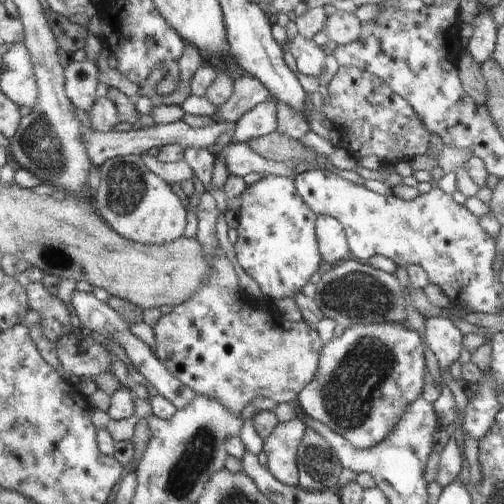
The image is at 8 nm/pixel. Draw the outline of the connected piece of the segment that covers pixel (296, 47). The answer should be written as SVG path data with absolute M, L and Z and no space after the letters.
M298 33L288 41L288 48L296 59L296 66L302 74L317 78L323 71L326 54L313 39L308 40Z

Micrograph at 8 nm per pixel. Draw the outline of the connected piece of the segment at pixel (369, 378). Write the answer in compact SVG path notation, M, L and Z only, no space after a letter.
M406 323L351 326L340 337L329 340L320 349L317 371L297 396L299 406L304 414L330 427L352 446L367 449L382 442L382 439L391 433L391 428L404 414L407 406L422 395L426 368L424 348L419 334Z

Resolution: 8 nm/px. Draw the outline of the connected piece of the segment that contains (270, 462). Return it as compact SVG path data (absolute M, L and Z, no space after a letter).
M298 416L288 422L279 422L272 434L263 440L263 451L267 456L266 468L276 480L291 487L299 486L297 450L306 427Z

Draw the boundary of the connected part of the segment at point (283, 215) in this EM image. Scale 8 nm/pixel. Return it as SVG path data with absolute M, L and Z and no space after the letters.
M268 175L248 185L242 194L242 206L238 217L237 239L233 244L236 260L244 272L251 276L271 303L281 298L292 298L301 292L314 272L319 271L323 261L319 253L315 220L317 215L308 208L298 194L294 181L284 175Z

